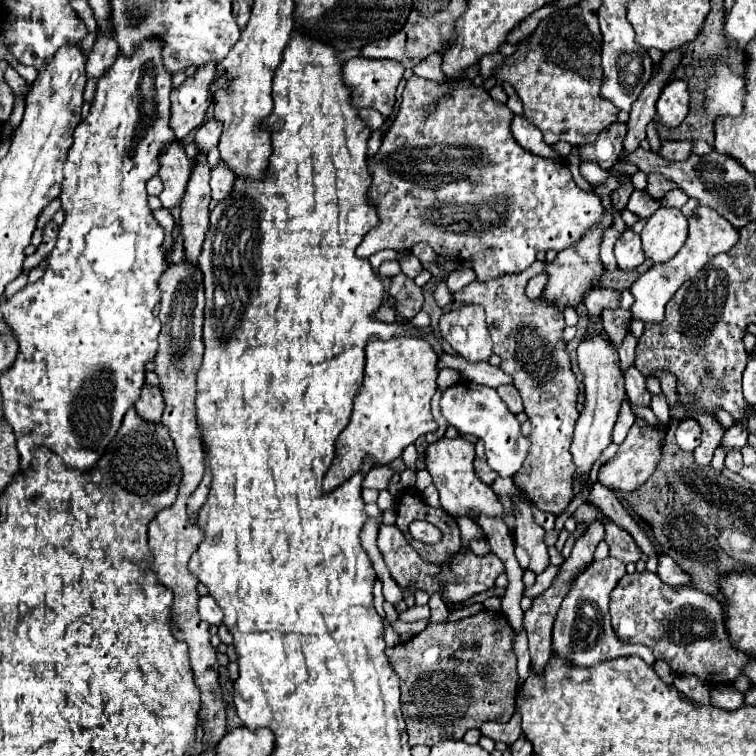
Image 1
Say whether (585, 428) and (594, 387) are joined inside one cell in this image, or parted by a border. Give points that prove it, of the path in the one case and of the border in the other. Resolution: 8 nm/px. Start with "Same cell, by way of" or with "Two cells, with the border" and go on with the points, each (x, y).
Same cell, by way of (589, 408)

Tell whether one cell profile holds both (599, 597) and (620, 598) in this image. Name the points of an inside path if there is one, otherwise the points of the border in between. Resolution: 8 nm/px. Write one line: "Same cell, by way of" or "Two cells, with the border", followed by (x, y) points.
Two cells, with the border (614, 618), (610, 615), (610, 595), (619, 583), (619, 580), (626, 573)

